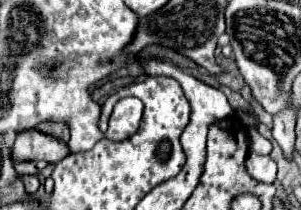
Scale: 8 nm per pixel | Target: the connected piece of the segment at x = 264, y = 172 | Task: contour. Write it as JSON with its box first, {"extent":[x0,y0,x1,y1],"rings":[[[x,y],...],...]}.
{"extent":[245,152,277,184],"rings":[[[249,152],[245,166],[247,166],[247,172],[249,172],[255,180],[267,182],[267,184],[275,182],[277,166],[275,166],[275,162],[273,162],[269,156],[259,156],[259,154],[255,154],[255,152]]]}

